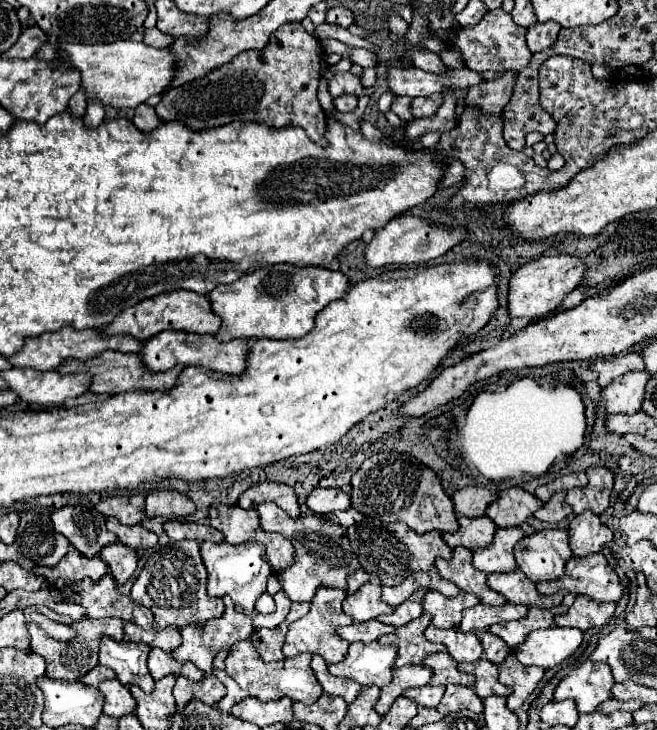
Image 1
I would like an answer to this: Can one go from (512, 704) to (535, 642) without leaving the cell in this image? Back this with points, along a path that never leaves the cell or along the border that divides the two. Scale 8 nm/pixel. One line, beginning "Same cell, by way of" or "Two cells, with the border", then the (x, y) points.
Two cells, with the border (511, 653), (515, 655), (515, 658), (517, 658), (517, 660), (519, 660), (521, 664), (524, 664), (528, 667), (539, 667), (544, 670)

